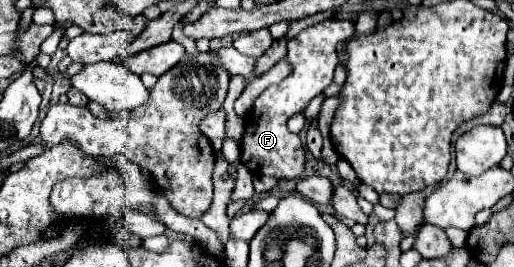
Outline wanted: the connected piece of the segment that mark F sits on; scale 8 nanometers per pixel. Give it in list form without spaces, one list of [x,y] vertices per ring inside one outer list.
[[[324,19],[312,27],[302,29],[296,37],[288,41],[288,53],[286,59],[292,65],[292,73],[282,79],[276,85],[270,85],[264,89],[256,101],[252,111],[248,113],[246,131],[240,141],[240,161],[246,165],[252,173],[258,175],[270,175],[276,179],[284,177],[300,177],[304,171],[304,149],[298,139],[298,135],[290,133],[286,127],[288,117],[294,113],[304,111],[308,101],[322,93],[324,87],[332,83],[334,69],[338,65],[336,57],[336,45],[346,41],[354,35],[354,21],[350,19]]]

